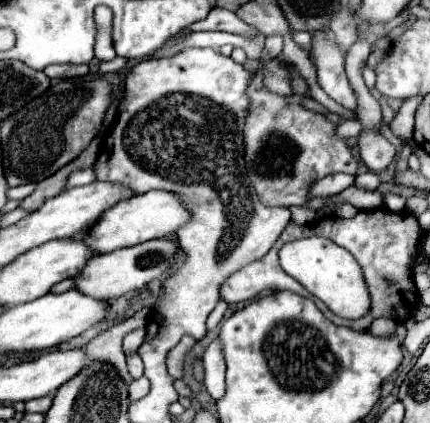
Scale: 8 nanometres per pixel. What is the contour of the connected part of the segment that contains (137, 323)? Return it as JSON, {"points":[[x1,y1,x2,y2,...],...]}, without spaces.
{"points":[[142,309,142,311,134,313,130,319,122,321,122,323,116,323,108,331,96,335,92,341,88,341,82,347,82,351,88,355,88,359,110,361,118,369,122,379,126,383,130,383,132,377,128,375,128,369,126,369,126,355,122,353,122,339,124,339,126,333,146,325,148,323,148,315,150,315,150,309]]}

